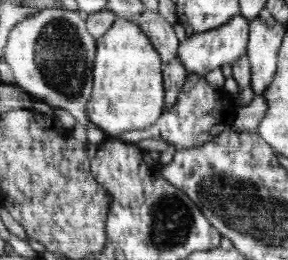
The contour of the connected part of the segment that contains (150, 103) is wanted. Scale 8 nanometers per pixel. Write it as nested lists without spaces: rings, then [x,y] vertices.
[[[117,17],[115,24],[96,42],[93,90],[87,105],[89,120],[112,138],[154,124],[164,112],[166,93],[161,57],[150,38],[139,25]]]

